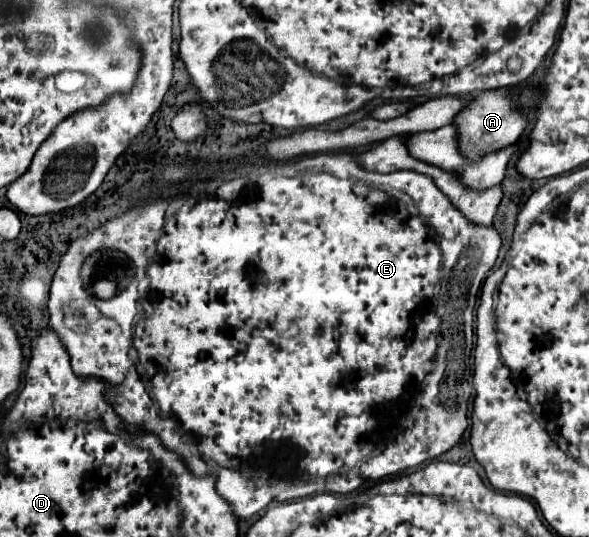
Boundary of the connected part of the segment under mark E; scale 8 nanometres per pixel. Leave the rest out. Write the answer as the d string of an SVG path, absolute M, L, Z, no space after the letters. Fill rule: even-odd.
M319 153L317 155L308 155L303 156L298 161L293 160L285 163L263 163L263 165L235 165L233 162L226 163L225 167L221 167L220 170L214 171L211 175L211 178L215 178L219 176L222 172L225 177L229 177L229 181L227 183L223 183L223 185L219 185L215 191L211 191L209 195L205 195L205 197L193 197L193 195L186 195L182 194L178 197L178 199L163 201L161 197L151 197L149 199L149 203L147 205L139 205L139 207L133 207L133 209L129 209L127 213L123 213L121 217L115 217L115 219L111 219L111 221L107 221L105 225L101 225L99 229L95 229L95 231L91 231L89 235L85 235L85 237L79 237L77 241L73 241L71 245L69 245L69 249L65 251L65 255L61 257L61 263L59 263L59 269L55 271L55 277L53 277L53 283L51 283L51 295L49 295L49 325L55 329L55 333L59 335L59 339L65 343L65 347L67 347L67 351L69 351L69 355L71 355L71 365L73 365L73 371L79 375L95 375L95 377L103 377L105 381L111 381L113 385L115 385L115 391L111 391L109 393L109 399L113 401L113 405L115 405L115 411L125 419L125 423L127 423L127 427L129 429L133 429L133 431L153 431L153 433L157 433L159 437L161 437L161 441L163 441L163 445L165 447L169 447L171 451L177 451L183 459L185 459L185 463L189 465L189 469L193 471L193 473L211 473L211 469L209 469L209 461L213 461L213 463L217 463L219 465L219 483L217 483L217 489L219 489L219 493L229 501L229 505L233 507L233 513L237 515L237 517L243 517L243 519L247 519L247 517L251 517L251 515L255 515L257 511L261 511L261 509L265 509L271 501L291 501L291 499L301 499L301 497L307 497L307 495L315 495L315 493L325 493L325 491L331 491L331 493L341 493L341 495L345 495L345 493L351 493L351 491L355 491L355 489L359 489L365 481L379 481L379 479L383 479L383 477L391 477L391 475L399 475L399 473L405 473L405 471L409 471L409 469L417 469L423 461L427 461L427 459L433 459L433 457L439 457L441 453L445 453L445 451L449 451L453 445L457 445L457 441L461 439L461 435L463 435L463 431L467 429L467 425L469 425L469 421L467 421L467 401L469 401L469 395L471 395L471 349L473 349L473 309L475 309L475 303L477 303L477 293L481 289L483 285L483 281L485 277L487 277L487 273L489 273L489 269L493 267L493 263L495 263L495 259L497 259L497 253L499 253L499 247L501 247L501 237L499 237L499 233L493 229L493 227L481 227L481 225L471 225L469 221L465 221L463 219L463 215L449 203L449 199L435 187L435 183L429 179L429 177L425 177L425 175L421 175L421 173L415 173L415 171L395 171L395 173L389 173L389 175L381 175L381 173L369 173L369 171L365 171L365 169L361 169L355 161L353 161L353 154L349 153ZM331 165L339 165L339 169L343 169L343 173L347 173L347 177L343 177L341 173L337 175L337 173L333 173L331 171ZM235 171L241 171L241 177L237 177L235 175ZM385 189L395 189L395 197L391 197L389 193L385 193ZM101 279L109 279L109 281L115 281L117 283L117 295L115 297L111 297L111 299L97 299L95 297L95 293L93 293L93 285L97 283L97 281L101 281ZM145 282L146 287L148 290L149 295L145 295L145 297L141 299L145 299L145 303L143 303L143 309L145 309L145 313L143 313L143 317L135 323L135 331L133 331L133 335L135 335L135 349L137 349L137 353L139 353L139 361L145 365L145 381L141 379L141 375L137 373L137 369L135 369L135 365L133 365L133 359L131 359L131 341L133 341L132 337L132 328L133 319L137 315L137 305L139 305L139 291L137 291L137 285L139 283ZM439 283L439 303L437 303L437 309L433 307L433 303L431 303L431 297L433 297L433 289L435 289L435 285ZM75 299L87 299L87 301L91 301L97 309L99 309L99 313L101 313L101 317L95 321L95 323L91 323L89 325L89 329L87 331L80 330L79 322L73 321L73 327L67 327L67 322L69 319L72 319L74 314L71 314L71 303L75 301ZM409 383L413 383L417 389L416 400L412 401L407 408L402 410L402 414L405 415L413 415L415 416L415 421L411 427L405 430L400 430L395 437L395 440L391 441L389 445L381 451L381 453L377 453L375 457L371 457L371 447L373 447L373 443L371 443L371 427L377 427L379 423L377 423L377 411L384 411L384 405L387 409L391 409L395 403L397 403L397 399L405 393L405 385L409 385ZM355 467L359 467L359 473L343 473L345 469L353 469L355 471Z

